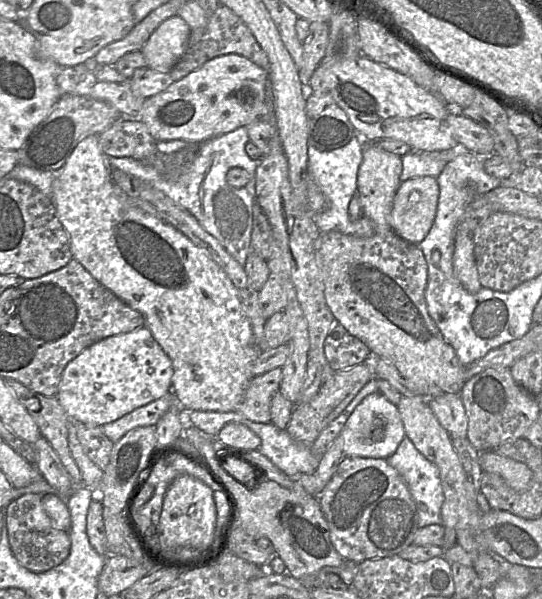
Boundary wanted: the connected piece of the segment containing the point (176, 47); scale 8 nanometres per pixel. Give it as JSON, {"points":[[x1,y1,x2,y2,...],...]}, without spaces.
{"points":[[179,16,164,21,141,49,149,68,168,72,184,55,191,28]]}

